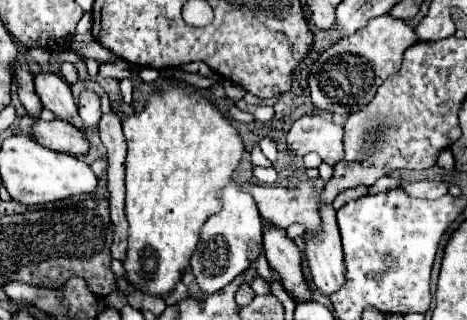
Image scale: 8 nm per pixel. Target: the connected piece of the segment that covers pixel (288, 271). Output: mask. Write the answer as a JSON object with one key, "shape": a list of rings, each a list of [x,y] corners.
{"shape":[[[272,226],[264,228],[264,256],[272,270],[280,274],[280,282],[284,290],[296,302],[310,302],[312,292],[304,280],[302,272],[302,254],[294,240],[288,238],[286,230],[276,230]]]}

